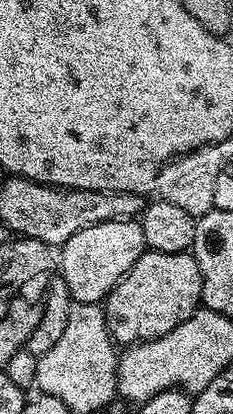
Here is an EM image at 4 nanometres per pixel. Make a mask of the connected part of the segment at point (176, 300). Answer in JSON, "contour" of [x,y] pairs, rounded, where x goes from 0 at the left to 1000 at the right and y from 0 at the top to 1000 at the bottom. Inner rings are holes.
{"contour":[[[635,604],[605,614],[605,623],[588,623],[588,633],[571,633],[554,662],[536,662],[536,671],[519,671],[519,681],[502,681],[494,698],[459,713],[451,751],[464,797],[476,802],[494,831],[511,836],[670,821],[725,807],[760,787],[777,787],[820,761],[854,751],[867,722],[863,652],[820,609],[691,614]]]}

